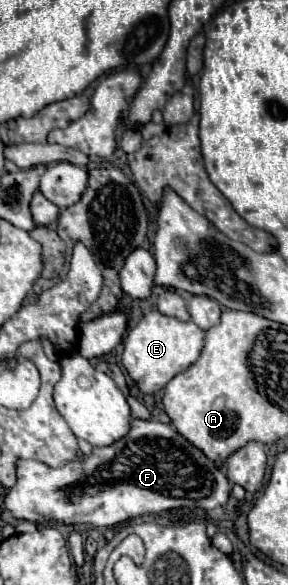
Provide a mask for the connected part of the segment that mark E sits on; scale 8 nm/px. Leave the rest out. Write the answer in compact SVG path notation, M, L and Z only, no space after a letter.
M147 312L141 322L127 332L123 340L125 350L121 362L141 394L155 394L163 390L171 378L187 370L199 358L203 348L203 336L205 332L193 322L181 322L161 312Z

